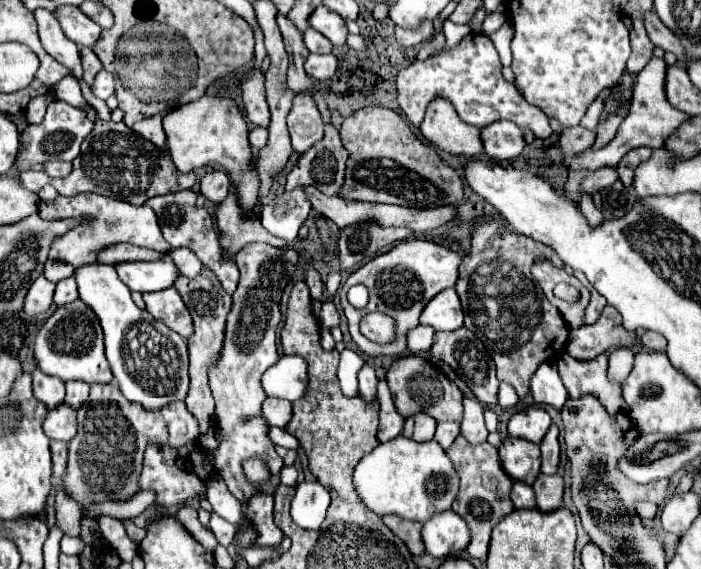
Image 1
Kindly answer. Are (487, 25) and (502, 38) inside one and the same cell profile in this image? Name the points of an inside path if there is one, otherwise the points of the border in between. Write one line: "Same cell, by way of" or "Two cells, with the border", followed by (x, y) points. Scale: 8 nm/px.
Two cells, with the border (490, 36), (502, 27), (502, 24), (505, 20), (505, 16), (503, 15), (503, 13)

